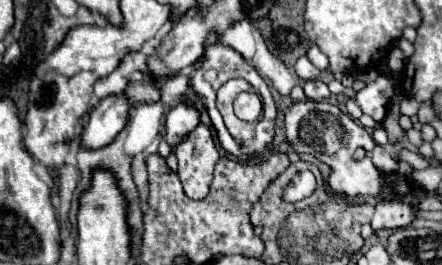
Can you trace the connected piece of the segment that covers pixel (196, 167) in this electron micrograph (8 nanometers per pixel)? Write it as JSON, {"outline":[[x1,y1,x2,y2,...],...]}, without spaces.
{"outline":[[199,124,189,134,189,138,185,138,175,148,175,154,179,160,177,174,181,178,185,194,193,200,203,200,207,196,211,180,213,180,213,168,219,160,217,146,211,150,203,150,203,146,199,144,199,136,213,136,213,134,209,126]]}

